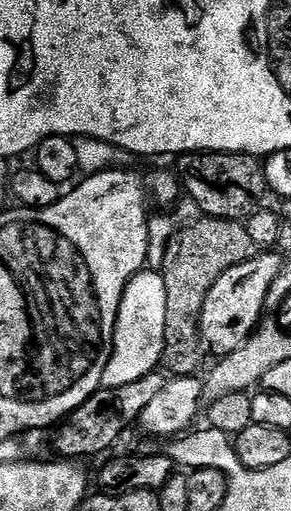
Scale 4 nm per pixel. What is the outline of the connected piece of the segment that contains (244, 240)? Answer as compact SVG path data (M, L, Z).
M204 215L193 226L173 235L161 270L165 279L165 339L161 365L171 377L189 377L200 372L199 360L205 354L205 346L199 339L199 316L209 287L213 287L229 267L237 267L237 263L245 263L260 252L246 224L220 221L217 217Z

